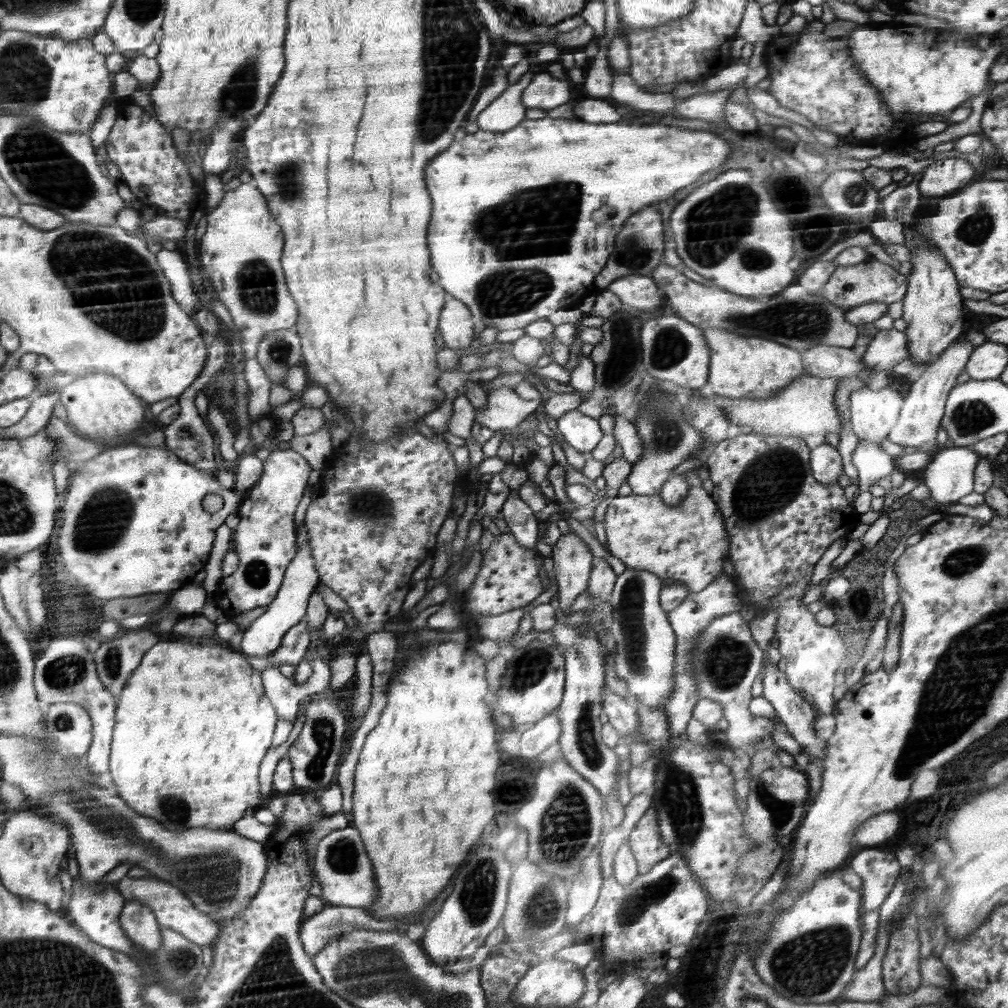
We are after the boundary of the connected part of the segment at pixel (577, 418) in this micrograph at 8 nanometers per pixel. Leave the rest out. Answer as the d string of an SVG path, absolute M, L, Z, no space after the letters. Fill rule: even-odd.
M577 408L560 417L557 426L565 442L580 453L591 453L603 434L598 421L582 415Z

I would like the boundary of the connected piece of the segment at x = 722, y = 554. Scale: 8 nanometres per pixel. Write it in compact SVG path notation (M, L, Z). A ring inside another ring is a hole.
M687 471L684 478L688 482L687 496L678 508L666 504L659 494L639 497L636 494L616 496L606 510L605 531L609 553L620 558L627 568L647 570L659 576L664 583L683 582L690 593L700 592L717 580L724 568L724 558L728 556L727 528L713 495L702 487L697 471Z

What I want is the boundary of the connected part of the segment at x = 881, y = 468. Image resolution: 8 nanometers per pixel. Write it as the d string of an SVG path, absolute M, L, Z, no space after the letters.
M859 440L852 454L852 464L856 466L860 479L860 494L856 498L855 508L861 515L871 511L870 502L873 496L870 486L887 477L895 468L895 458L885 453L879 444L880 442Z

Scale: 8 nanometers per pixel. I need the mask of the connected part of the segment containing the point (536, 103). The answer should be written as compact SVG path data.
M544 72L535 75L534 80L530 82L530 86L522 92L522 104L526 108L539 108L544 110L550 110L550 108L562 107L560 104L568 102L570 104L573 99L570 98L570 94L573 94L573 88L570 90L570 86L562 80L554 78L550 73Z

